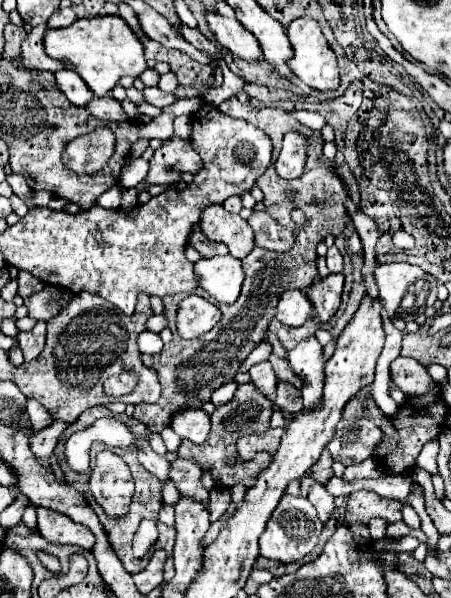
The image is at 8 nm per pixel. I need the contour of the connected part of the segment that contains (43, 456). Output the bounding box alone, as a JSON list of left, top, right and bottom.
[30,422,68,468]

